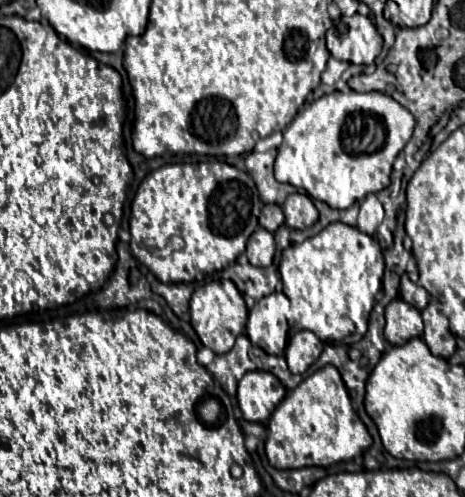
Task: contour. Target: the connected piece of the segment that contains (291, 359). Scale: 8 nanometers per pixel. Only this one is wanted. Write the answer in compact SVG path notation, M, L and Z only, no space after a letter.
M300 330L290 336L286 348L286 362L292 374L302 374L320 356L324 344L310 330Z

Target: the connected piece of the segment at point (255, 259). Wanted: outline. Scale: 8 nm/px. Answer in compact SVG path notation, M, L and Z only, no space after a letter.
M256 230L246 244L245 253L254 266L270 266L274 260L274 236L268 230Z

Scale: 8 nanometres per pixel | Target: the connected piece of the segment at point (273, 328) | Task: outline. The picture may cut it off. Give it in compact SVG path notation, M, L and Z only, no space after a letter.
M274 292L256 302L250 309L246 334L254 346L266 350L268 354L282 354L288 342L288 322L286 310L290 308L288 298L282 292Z

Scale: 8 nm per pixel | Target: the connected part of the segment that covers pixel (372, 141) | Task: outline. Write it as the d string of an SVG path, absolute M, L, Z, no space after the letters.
M332 92L314 100L308 108L300 110L298 116L282 130L284 140L278 146L274 174L278 182L292 184L304 190L308 196L326 202L330 208L350 208L356 200L366 194L384 190L390 184L392 162L406 146L414 132L410 112L400 106L392 96L382 92Z

